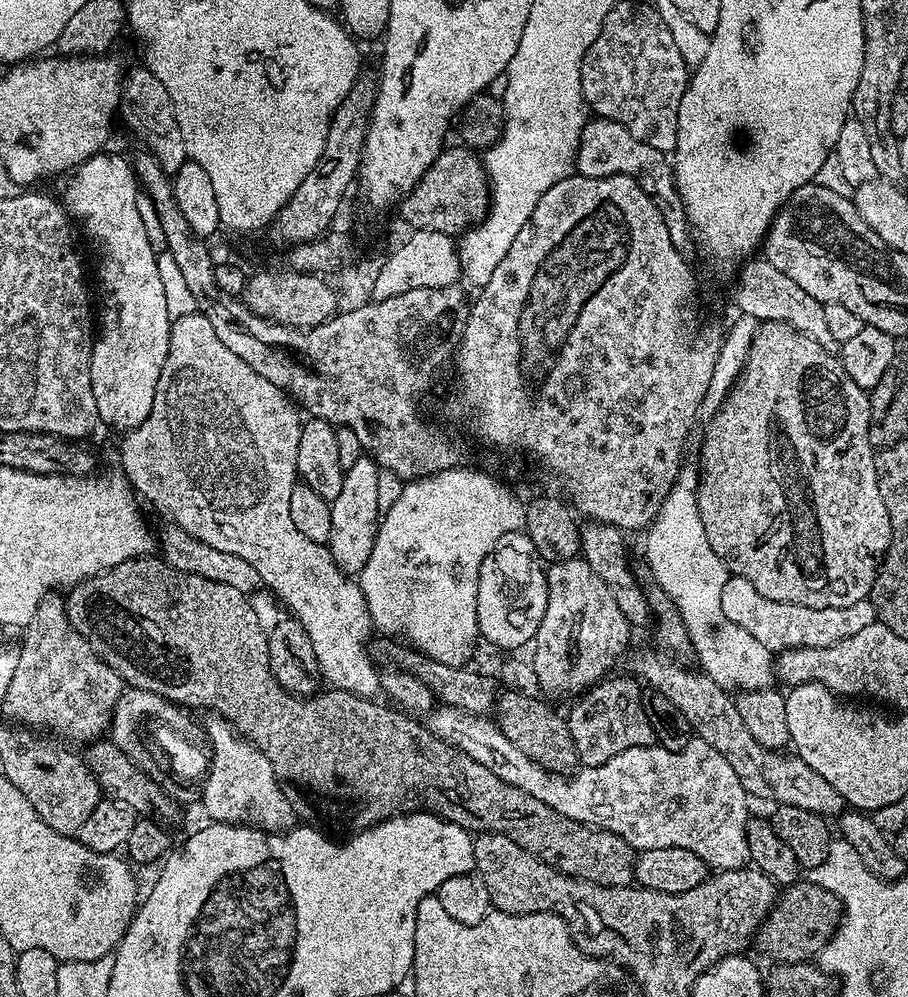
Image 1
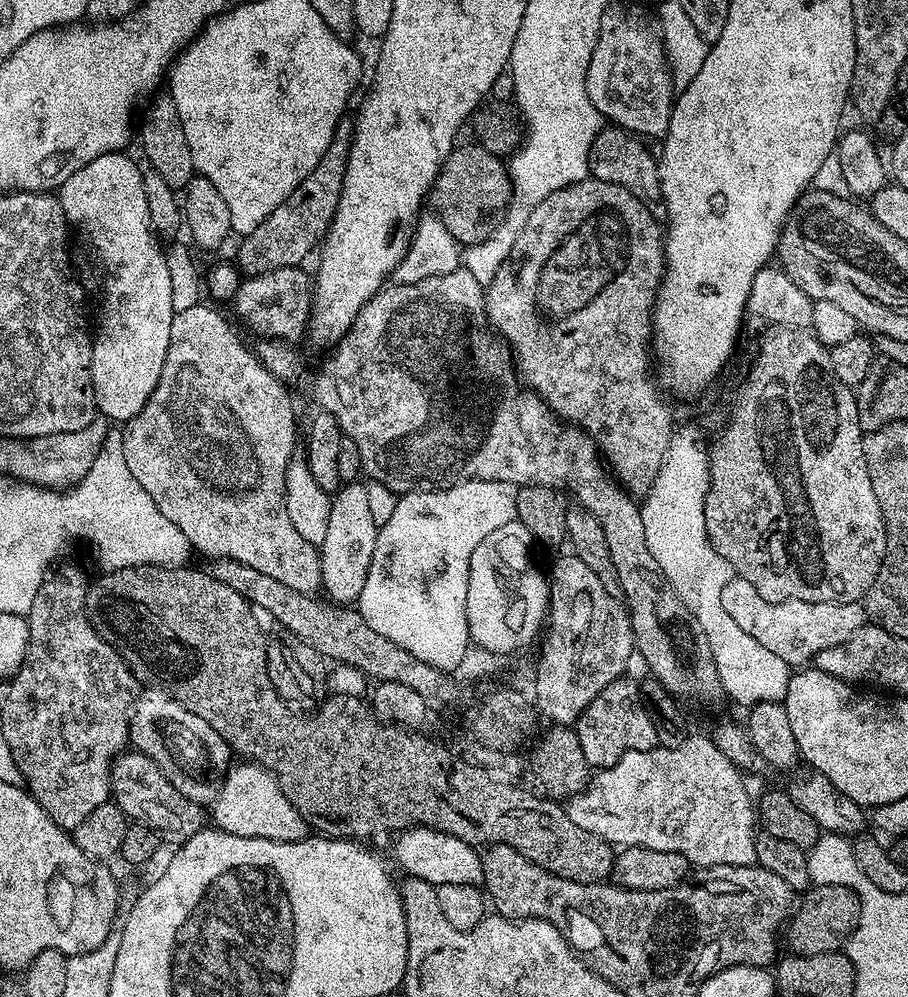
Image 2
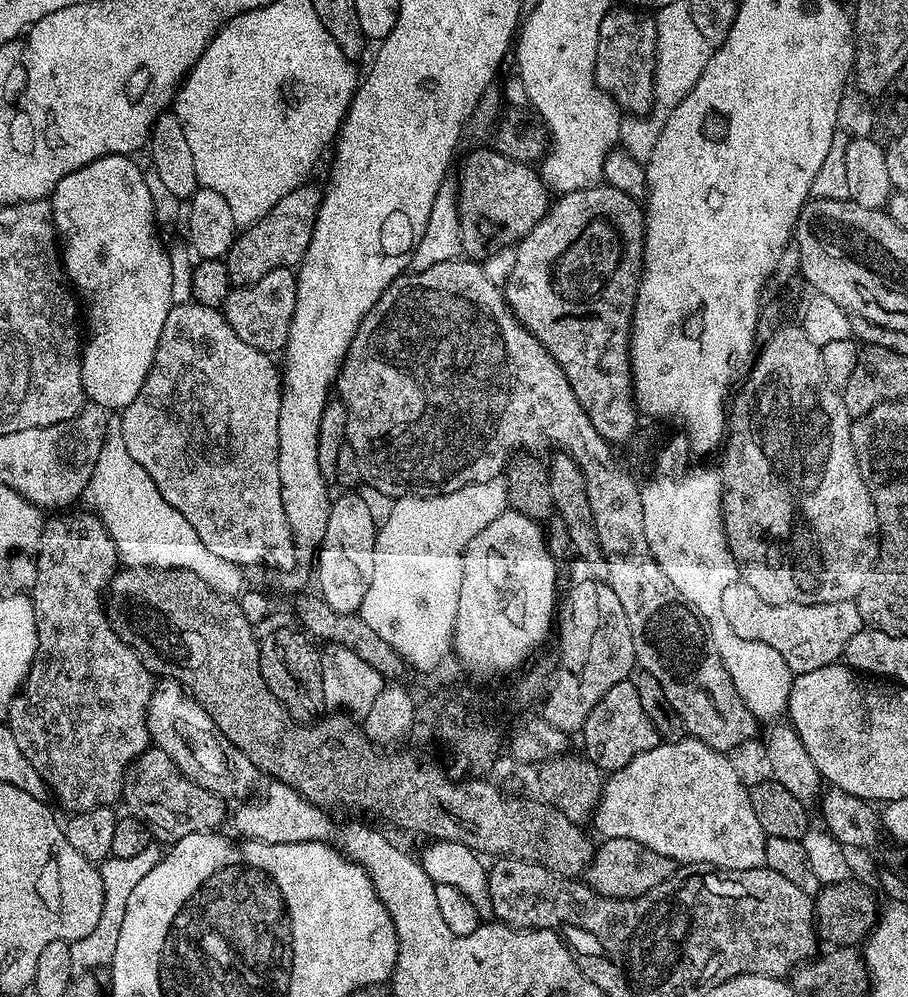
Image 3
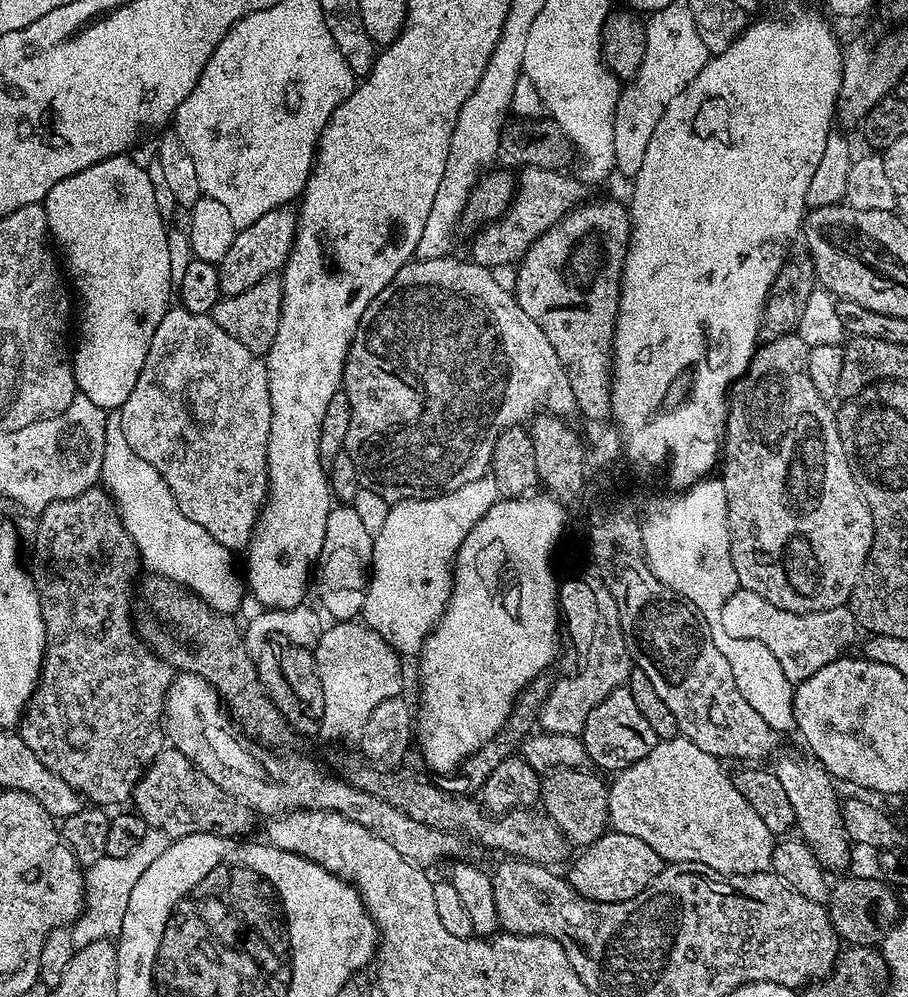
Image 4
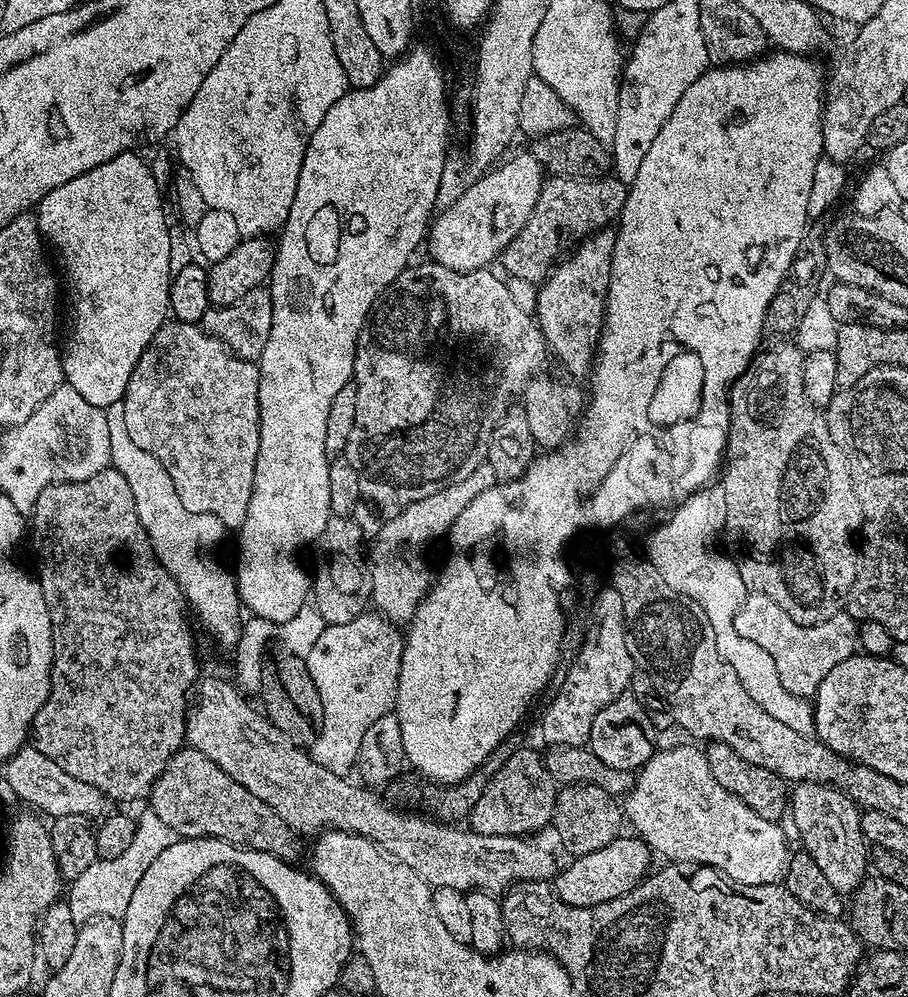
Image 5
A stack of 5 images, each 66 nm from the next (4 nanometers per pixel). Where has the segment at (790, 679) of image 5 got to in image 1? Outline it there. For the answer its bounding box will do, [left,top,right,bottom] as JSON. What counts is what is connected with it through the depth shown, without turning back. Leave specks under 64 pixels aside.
[721,575,877,654]

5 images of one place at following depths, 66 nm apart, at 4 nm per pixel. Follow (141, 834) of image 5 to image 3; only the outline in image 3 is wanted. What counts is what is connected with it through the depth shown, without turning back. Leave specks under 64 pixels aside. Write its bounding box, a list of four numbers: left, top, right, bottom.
[70,846,162,970]

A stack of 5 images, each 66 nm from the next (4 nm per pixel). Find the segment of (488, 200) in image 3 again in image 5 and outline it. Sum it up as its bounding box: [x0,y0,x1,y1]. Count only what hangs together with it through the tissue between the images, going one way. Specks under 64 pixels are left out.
[498,178,627,286]

